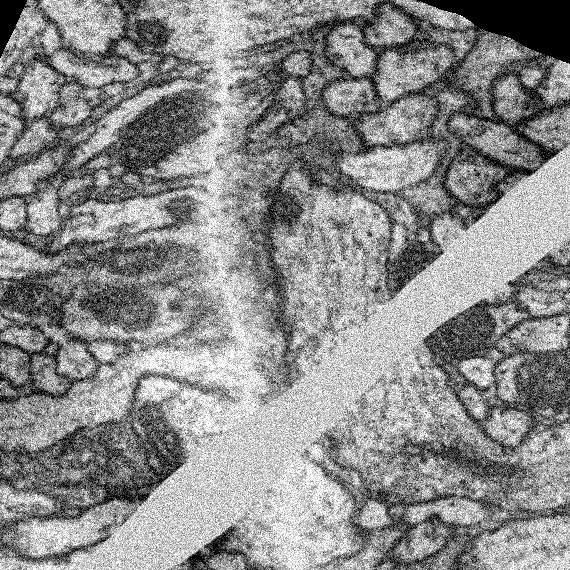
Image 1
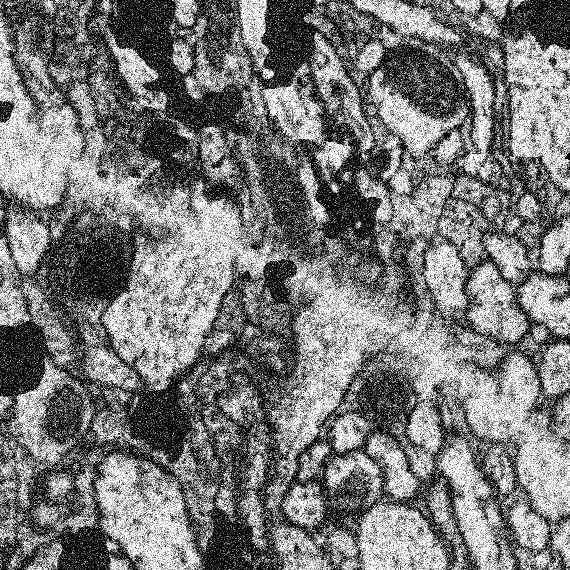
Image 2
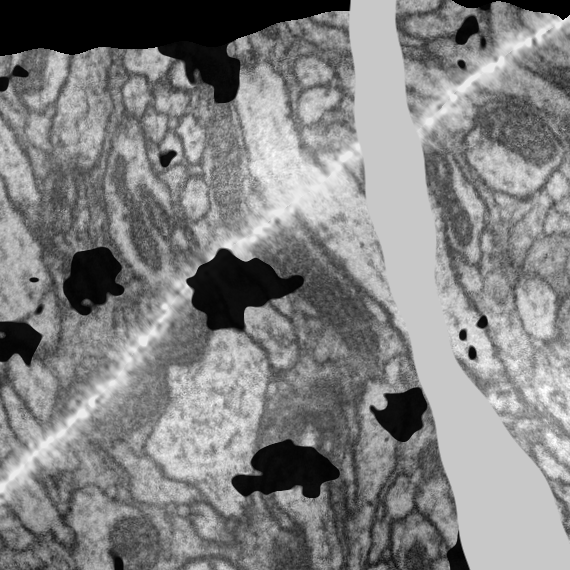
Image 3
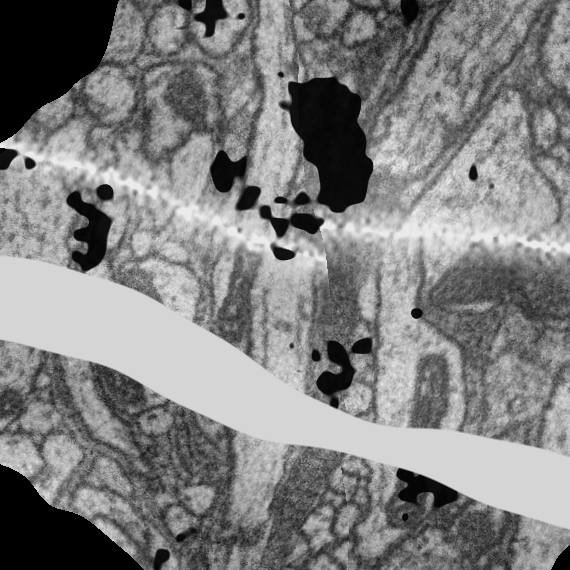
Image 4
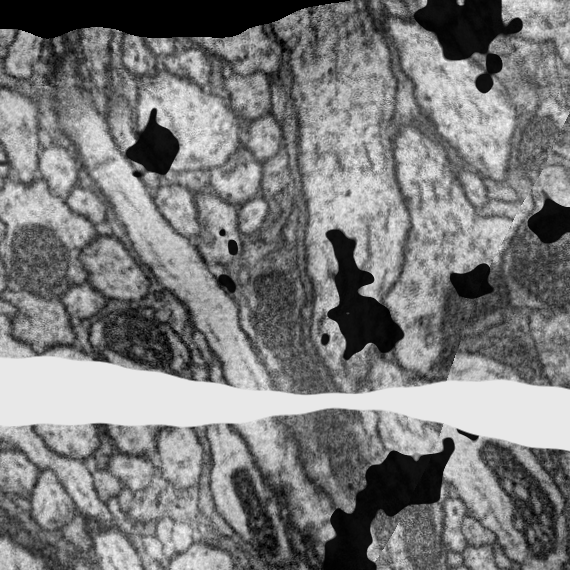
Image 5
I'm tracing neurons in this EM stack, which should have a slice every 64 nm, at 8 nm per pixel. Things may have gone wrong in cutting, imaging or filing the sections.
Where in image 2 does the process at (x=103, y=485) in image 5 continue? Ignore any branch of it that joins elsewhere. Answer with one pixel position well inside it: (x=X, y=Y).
(x=530, y=209)

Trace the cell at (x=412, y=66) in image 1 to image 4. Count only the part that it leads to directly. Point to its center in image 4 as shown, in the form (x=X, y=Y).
(x=107, y=94)

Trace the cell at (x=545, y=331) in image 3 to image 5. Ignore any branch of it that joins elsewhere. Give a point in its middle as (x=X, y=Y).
(x=180, y=457)

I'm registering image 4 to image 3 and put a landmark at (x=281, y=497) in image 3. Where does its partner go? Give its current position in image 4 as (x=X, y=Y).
(x=464, y=94)

